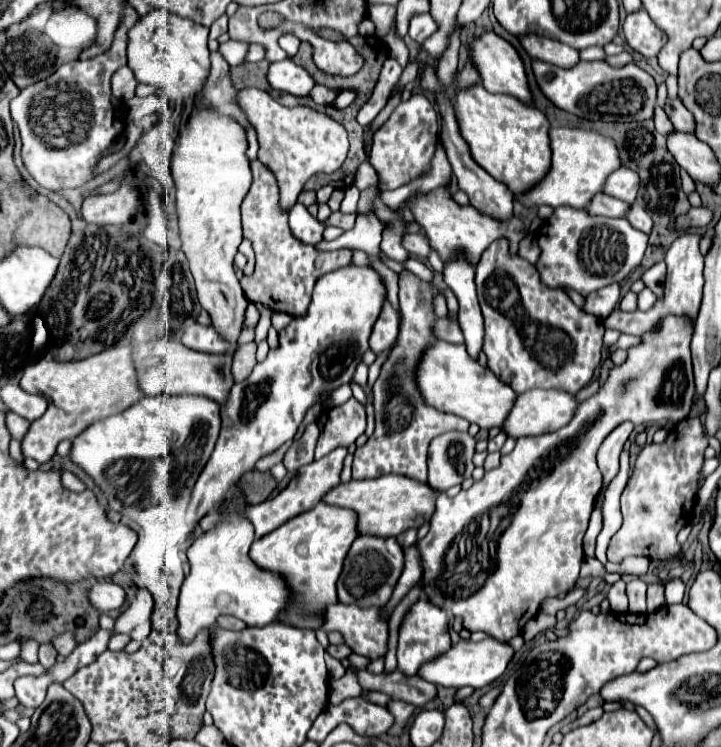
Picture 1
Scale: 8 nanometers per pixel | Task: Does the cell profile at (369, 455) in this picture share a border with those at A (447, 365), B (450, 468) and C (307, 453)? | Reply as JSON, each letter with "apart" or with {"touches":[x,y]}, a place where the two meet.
{"A":{"touches":[421,393]},"B":{"touches":[429,445]},"C":"apart"}

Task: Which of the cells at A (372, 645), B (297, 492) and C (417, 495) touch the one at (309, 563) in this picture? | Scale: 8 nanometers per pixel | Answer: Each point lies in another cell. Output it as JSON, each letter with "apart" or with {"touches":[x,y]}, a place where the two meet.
{"A":{"touches":[325,611]},"B":{"touches":[287,520]},"C":{"touches":[345,508]}}

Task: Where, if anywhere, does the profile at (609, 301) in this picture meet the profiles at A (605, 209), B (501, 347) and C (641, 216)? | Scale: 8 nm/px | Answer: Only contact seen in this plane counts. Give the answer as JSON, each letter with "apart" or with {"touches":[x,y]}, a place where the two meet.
{"A":"apart","B":{"touches":[591,315]},"C":"apart"}

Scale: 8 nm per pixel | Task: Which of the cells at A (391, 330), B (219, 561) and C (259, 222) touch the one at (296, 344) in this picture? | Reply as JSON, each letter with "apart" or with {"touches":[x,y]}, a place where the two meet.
{"A":{"touches":[375,322]},"B":{"touches":[225,494]},"C":{"touches":[314,286]}}

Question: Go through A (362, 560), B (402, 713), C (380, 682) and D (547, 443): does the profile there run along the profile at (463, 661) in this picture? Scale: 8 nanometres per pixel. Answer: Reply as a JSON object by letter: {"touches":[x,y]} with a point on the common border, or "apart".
{"A":"apart","B":"apart","C":{"touches":[426,680]},"D":{"touches":[497,639]}}

